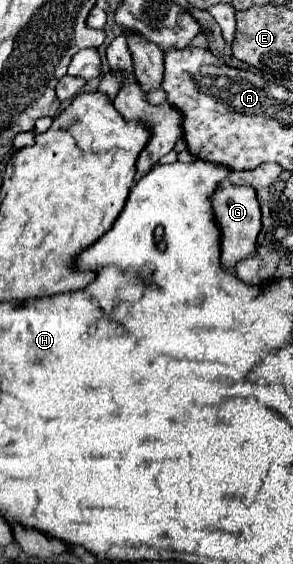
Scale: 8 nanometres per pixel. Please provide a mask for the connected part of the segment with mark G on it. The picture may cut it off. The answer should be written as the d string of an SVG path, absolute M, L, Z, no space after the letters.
M218 187L212 195L212 209L216 223L220 227L220 237L228 237L228 269L240 261L250 257L256 251L256 237L260 233L260 207L256 201L254 187Z

